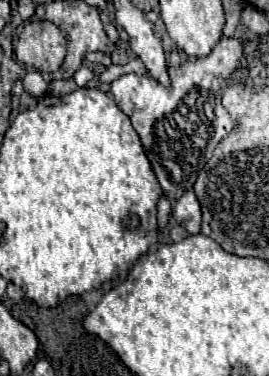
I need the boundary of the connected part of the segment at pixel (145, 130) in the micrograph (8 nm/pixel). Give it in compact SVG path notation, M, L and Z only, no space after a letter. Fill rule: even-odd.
M224 38L216 44L210 56L186 62L178 68L170 66L170 88L162 86L152 76L138 74L124 74L110 84L116 104L138 132L156 180L170 200L178 200L186 190L192 190L198 172L212 158L218 142L234 128L230 114L220 104L218 82L226 80L236 70L240 58L242 42L236 38ZM180 96L186 96L182 98L182 106L178 106Z

